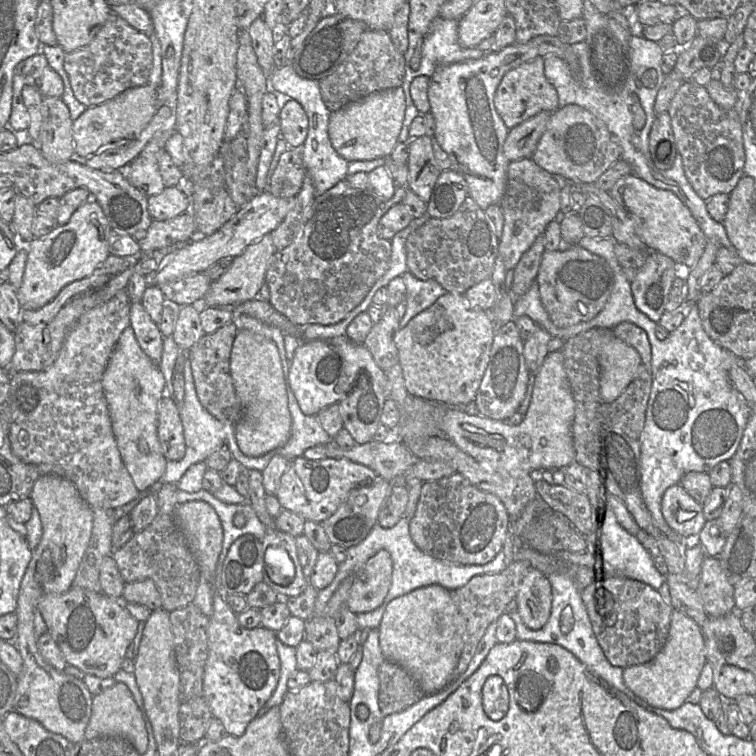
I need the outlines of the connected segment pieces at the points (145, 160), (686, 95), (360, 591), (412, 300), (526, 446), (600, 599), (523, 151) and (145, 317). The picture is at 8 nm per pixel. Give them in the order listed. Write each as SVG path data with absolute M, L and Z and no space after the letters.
M173 125L163 126L125 168L128 181L147 197L160 193L165 185L159 172L157 154L175 132Z
M690 80L677 90L668 113L686 178L697 195L707 201L719 193L730 194L744 175L745 152L738 111L719 107L706 87Z
M386 550L378 551L355 573L347 607L355 614L377 609L384 601L392 582L393 562Z
M405 272L401 277L406 285L406 313L399 324L403 329L412 318L433 305L447 291L437 281L420 280L410 272Z
M560 351L549 353L535 375L532 399L526 415L517 426L505 421L484 417L478 413L467 413L463 407L449 407L441 420L441 434L452 441L463 452L483 466L496 472L529 472L562 469L575 461L572 424L575 402L571 393L564 358Z
M616 575L598 578L580 594L594 634L612 665L624 669L648 663L664 647L674 608L664 601L659 590L644 582Z
M542 111L509 130L503 147L509 162L531 158L546 130L551 113Z
M142 302L131 303L130 326L135 332L141 349L153 362L159 365L163 353L164 337Z

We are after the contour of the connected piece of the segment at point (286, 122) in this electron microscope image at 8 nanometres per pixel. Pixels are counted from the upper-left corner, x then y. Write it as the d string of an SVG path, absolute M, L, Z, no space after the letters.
M294 99L289 100L279 113L280 138L284 139L290 149L302 148L308 133L309 121L302 106Z

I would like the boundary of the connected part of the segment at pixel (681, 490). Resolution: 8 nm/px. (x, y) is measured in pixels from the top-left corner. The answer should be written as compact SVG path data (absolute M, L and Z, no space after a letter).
M680 484L665 491L662 497L662 513L668 525L688 540L697 540L707 521L703 506Z

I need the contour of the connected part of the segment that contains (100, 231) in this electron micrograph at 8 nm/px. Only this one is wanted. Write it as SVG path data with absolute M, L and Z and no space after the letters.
M91 198L77 208L66 224L56 225L48 234L29 241L25 245L27 261L23 280L17 290L23 309L39 309L66 285L91 275L110 255L110 230L100 205Z

